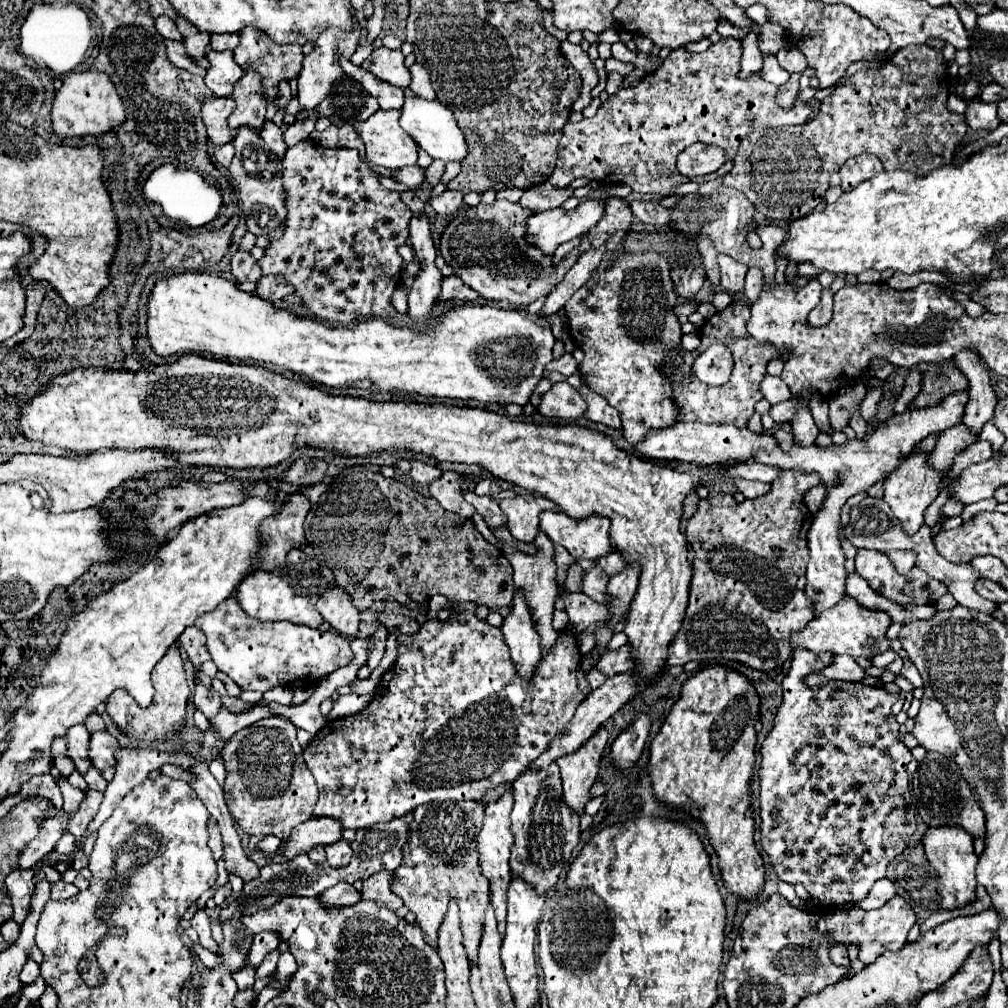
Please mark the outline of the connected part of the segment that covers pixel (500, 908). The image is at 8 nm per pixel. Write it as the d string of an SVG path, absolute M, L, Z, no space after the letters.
M507 791L499 797L499 801L491 803L485 807L485 819L483 819L483 827L479 833L479 853L481 853L481 871L483 875L489 879L489 887L491 887L491 905L495 909L495 917L499 921L499 933L503 935L505 931L505 911L507 911L507 885L511 881L511 867L509 867L509 855L511 855L511 845L513 845L513 837L511 837L511 813L513 807L513 793Z

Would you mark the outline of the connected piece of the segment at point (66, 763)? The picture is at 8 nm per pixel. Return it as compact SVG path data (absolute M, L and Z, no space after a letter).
M58 755L54 758L54 765L60 774L67 778L75 769L75 765L67 755Z

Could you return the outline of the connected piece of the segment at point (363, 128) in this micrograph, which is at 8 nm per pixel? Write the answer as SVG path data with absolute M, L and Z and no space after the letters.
M375 111L367 121L353 125L365 145L367 161L373 165L399 169L417 163L417 145L399 127L399 111Z

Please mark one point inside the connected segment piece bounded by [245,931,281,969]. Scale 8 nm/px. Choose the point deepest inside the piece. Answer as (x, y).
(264, 943)

